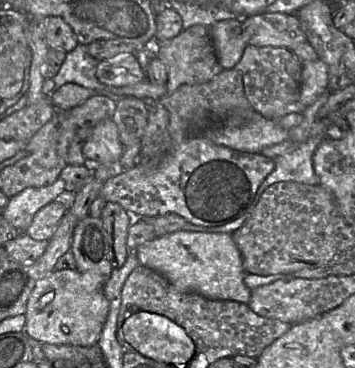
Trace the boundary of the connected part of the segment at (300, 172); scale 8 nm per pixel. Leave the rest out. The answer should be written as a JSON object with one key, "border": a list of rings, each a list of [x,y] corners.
{"border":[[[327,94],[319,96],[312,105],[304,109],[304,111],[302,112],[303,115],[302,122],[296,127],[291,128],[289,130],[289,138],[286,141],[266,147],[261,151],[262,155],[271,158],[274,161],[275,167],[273,171],[260,185],[252,205],[249,207],[249,209],[246,211],[244,215],[242,215],[237,220],[225,224],[223,226],[202,228],[189,224],[184,226],[182,230],[190,232],[232,234],[234,231],[238,230],[244,223],[246,223],[251,218],[252,214],[254,213],[260,201],[262,194],[272,184],[282,181],[291,181],[291,182],[297,182],[308,185],[319,184],[319,177],[316,175],[313,168],[313,154],[319,143],[326,137],[326,119],[319,118],[319,110],[326,103],[326,101],[327,101]]]}

